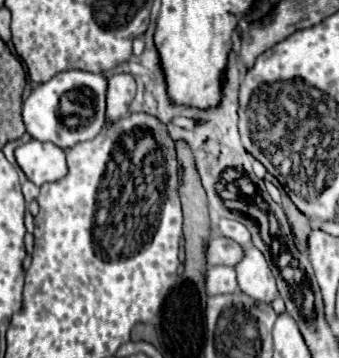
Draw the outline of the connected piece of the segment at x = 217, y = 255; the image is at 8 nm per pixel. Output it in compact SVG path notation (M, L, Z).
M212 237L206 259L208 265L238 265L242 261L242 245L226 237Z

